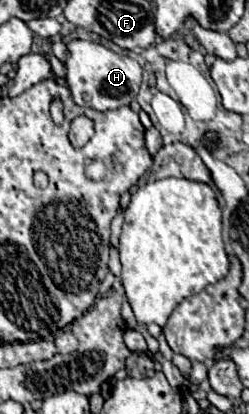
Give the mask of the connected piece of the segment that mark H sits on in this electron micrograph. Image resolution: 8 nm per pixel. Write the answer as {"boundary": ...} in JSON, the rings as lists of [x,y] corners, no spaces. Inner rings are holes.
{"boundary":[[[75,39],[67,47],[69,47],[69,59],[65,63],[67,67],[65,79],[77,105],[87,105],[97,111],[109,111],[109,109],[129,105],[137,97],[139,85],[143,79],[143,69],[135,59],[127,55],[119,55],[91,41]]]}

